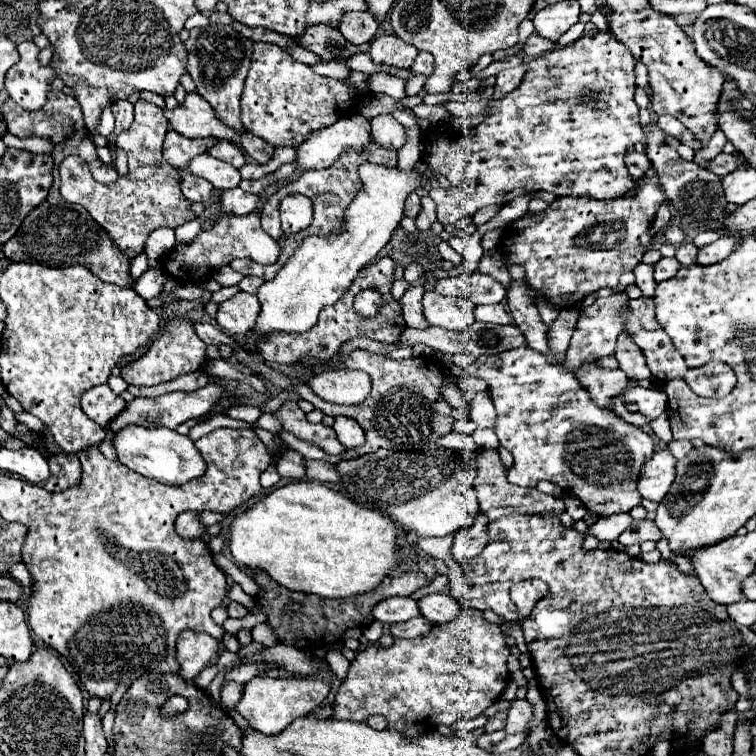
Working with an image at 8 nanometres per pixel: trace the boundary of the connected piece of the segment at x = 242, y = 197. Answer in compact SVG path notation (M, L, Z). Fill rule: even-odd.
M231 188L231 190L225 190L223 192L223 202L221 202L221 210L219 214L215 214L211 220L207 220L205 224L205 230L209 230L209 226L213 226L213 222L225 214L225 212L235 212L235 214L249 214L253 210L257 210L257 204L259 204L259 196L255 194L249 194L249 192L243 192L241 188Z

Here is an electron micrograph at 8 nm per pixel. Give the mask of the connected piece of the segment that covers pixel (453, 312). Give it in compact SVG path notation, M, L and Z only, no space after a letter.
M431 290L423 294L421 304L423 304L423 316L429 326L461 332L475 322L475 316L473 316L475 304L469 300L441 296Z

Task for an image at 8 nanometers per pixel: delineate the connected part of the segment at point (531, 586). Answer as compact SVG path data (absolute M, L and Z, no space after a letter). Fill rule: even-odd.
M529 580L529 582L519 582L513 584L510 588L510 597L517 606L517 614L519 618L527 618L527 614L531 612L533 604L537 602L537 598L543 598L547 590L547 584L537 582L537 580Z

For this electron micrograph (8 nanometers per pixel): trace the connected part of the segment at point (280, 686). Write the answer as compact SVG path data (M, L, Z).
M251 678L243 686L243 698L237 704L237 712L251 724L253 730L267 736L281 734L297 718L307 716L323 704L329 686L317 678Z

